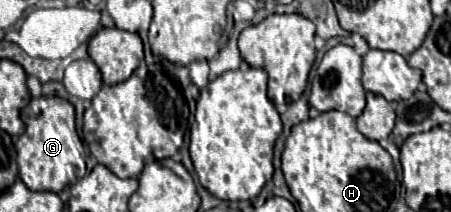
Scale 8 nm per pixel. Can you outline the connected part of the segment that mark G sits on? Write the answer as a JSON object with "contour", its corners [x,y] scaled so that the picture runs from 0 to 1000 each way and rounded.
{"contour":[[[86,458],[47,524],[55,627],[38,656],[38,778],[42,835],[69,901],[131,910],[162,854],[193,825],[188,693],[171,637],[166,514],[157,486],[131,458]]]}

